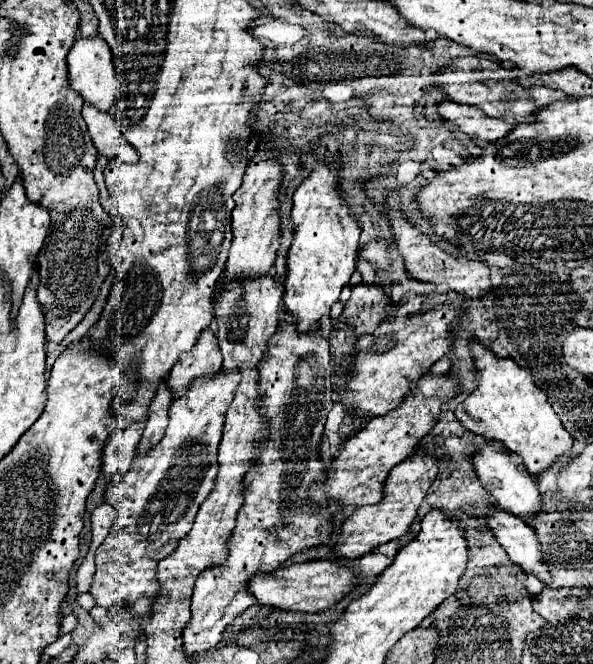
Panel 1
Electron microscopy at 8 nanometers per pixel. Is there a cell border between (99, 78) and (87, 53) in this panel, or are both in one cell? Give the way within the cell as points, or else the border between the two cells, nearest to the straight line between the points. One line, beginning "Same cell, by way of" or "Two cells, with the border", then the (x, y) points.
Same cell, by way of (98, 68)

